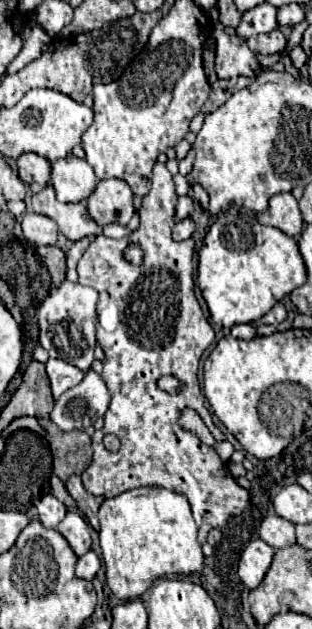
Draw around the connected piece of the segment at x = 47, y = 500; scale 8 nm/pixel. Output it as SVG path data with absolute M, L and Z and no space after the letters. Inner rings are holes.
M43 495L37 503L37 511L39 511L39 521L47 529L55 529L65 519L65 513L67 513L65 505L57 501L53 495Z

